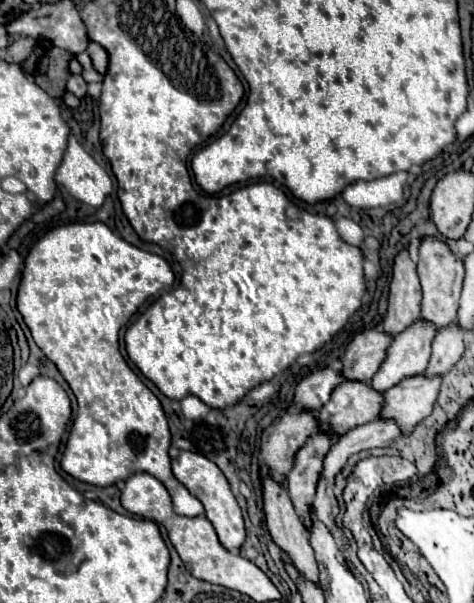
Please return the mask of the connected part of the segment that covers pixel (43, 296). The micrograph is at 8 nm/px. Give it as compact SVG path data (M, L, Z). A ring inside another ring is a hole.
M69 223L51 229L25 257L21 283L17 289L17 309L23 315L23 321L29 327L37 347L57 365L79 403L77 417L61 457L61 469L71 477L97 487L109 487L121 479L125 481L133 473L145 471L165 485L177 515L199 517L203 515L201 501L195 499L171 473L171 461L167 455L171 433L163 407L119 353L119 329L131 319L147 297L173 285L173 281L173 271L163 257L133 247L105 223Z

